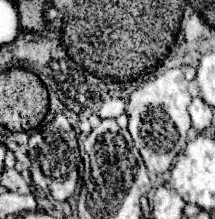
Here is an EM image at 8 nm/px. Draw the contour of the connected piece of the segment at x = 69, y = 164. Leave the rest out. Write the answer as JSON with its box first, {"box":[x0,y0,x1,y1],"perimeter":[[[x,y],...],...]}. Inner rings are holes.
{"box":[28,114,82,202],"perimeter":[[[58,114],[48,126],[42,130],[32,130],[30,140],[28,140],[28,156],[30,156],[30,172],[32,172],[32,182],[52,194],[54,200],[66,202],[68,198],[74,196],[76,186],[78,186],[78,164],[82,162],[78,154],[78,144],[76,144],[76,132],[66,120],[64,114]]]}

